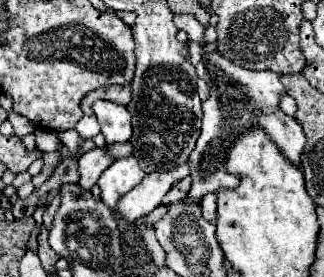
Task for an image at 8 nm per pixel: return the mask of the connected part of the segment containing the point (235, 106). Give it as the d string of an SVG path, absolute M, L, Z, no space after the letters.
M206 52L202 60L196 64L198 76L210 86L210 98L202 104L204 118L202 118L202 134L196 142L194 152L190 154L190 172L192 172L192 200L202 200L206 192L218 192L220 186L234 188L238 186L238 176L226 174L226 150L242 132L254 126L254 106L278 106L280 96L286 92L280 74L276 72L256 72L242 66L236 66L222 54Z

